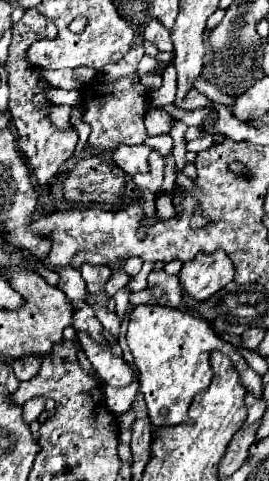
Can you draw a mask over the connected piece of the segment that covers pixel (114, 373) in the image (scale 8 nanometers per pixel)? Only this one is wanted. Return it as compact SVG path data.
M76 332L76 336L78 336L92 368L104 382L108 382L110 386L126 386L134 380L134 372L128 366L128 362L120 356L114 356L110 346L102 346L100 342L92 340L90 334L86 334L86 332Z

